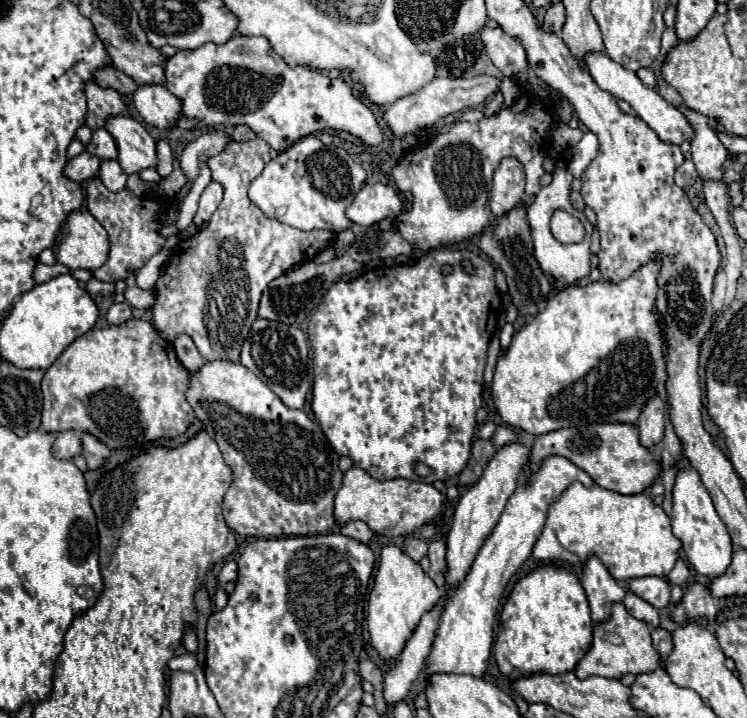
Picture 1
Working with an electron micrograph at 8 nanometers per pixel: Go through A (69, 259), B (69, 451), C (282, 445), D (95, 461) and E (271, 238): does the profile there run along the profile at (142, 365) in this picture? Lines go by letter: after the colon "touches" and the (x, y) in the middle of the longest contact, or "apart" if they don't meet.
A: apart
B: touches (69, 430)
C: touches (187, 397)
D: touches (97, 440)
E: touches (159, 331)

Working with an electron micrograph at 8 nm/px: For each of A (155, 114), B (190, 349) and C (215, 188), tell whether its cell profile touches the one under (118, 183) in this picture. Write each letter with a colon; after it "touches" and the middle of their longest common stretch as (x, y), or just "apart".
A: apart
B: apart
C: apart

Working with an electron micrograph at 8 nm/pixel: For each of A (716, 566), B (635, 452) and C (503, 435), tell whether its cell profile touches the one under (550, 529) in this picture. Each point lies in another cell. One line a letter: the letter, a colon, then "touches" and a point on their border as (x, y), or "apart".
A: touches (674, 534)
B: touches (618, 492)
C: apart

